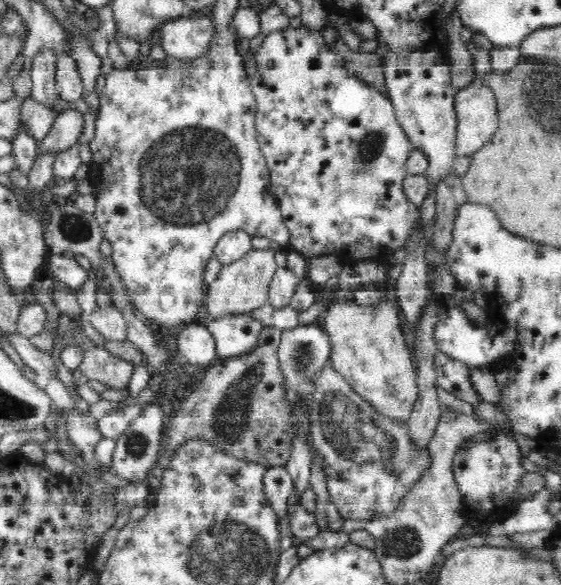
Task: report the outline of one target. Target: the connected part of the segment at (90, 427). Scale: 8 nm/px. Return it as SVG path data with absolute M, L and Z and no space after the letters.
M76 409L65 417L65 428L69 440L81 451L81 459L87 464L95 462L95 448L103 439L94 420L87 416L81 416Z

